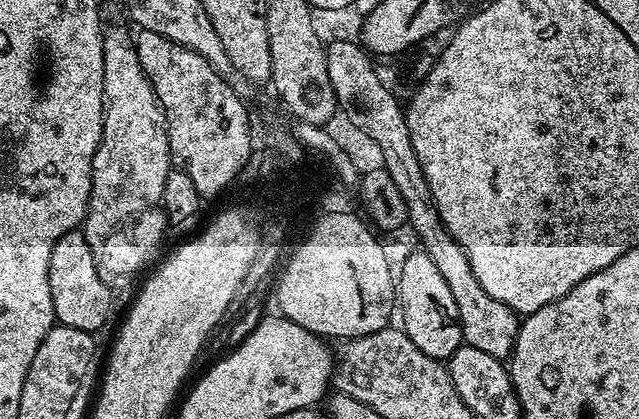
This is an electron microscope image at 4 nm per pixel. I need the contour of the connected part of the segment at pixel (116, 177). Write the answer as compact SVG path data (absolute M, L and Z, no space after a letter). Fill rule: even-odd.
M113 26L104 35L105 119L101 143L93 157L93 187L83 233L87 244L91 244L99 276L110 288L118 288L127 285L136 274L144 275L158 261L157 253L167 231L161 197L171 159L165 112L139 64L131 34L121 26Z

